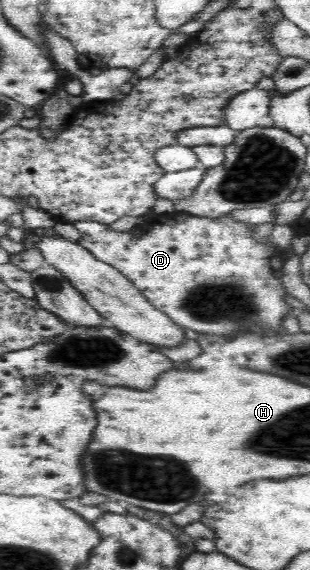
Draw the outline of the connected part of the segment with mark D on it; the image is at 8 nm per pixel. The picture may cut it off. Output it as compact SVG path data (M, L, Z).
M191 215L191 217L186 217L186 221L176 221L176 223L140 224L129 231L124 231L124 233L120 233L120 231L104 231L100 235L84 235L80 245L90 250L94 257L98 258L98 261L114 266L120 273L128 277L156 309L166 313L174 323L178 323L182 327L188 327L188 329L198 331L198 333L216 333L216 335L230 335L230 333L236 333L240 329L254 329L254 327L260 327L260 325L278 325L278 330L282 330L282 320L288 311L291 310L289 304L291 298L280 283L280 278L283 275L283 249L277 247L272 239L268 243L258 243L253 237L249 236L251 227L254 227L254 225L232 220L232 218L208 219L208 217Z

